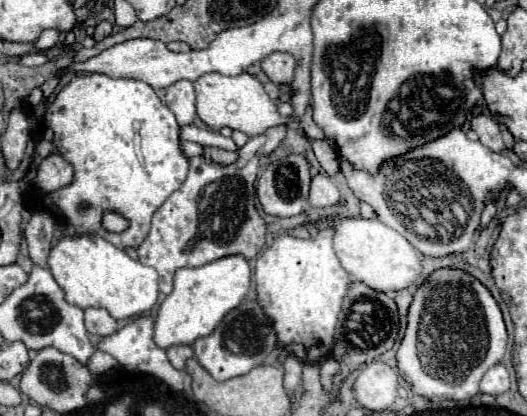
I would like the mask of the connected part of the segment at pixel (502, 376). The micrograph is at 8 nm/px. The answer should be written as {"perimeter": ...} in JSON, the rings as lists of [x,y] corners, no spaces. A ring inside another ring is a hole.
{"perimeter":[[[501,363],[495,365],[493,369],[489,369],[479,383],[479,391],[489,393],[493,397],[497,397],[501,393],[507,393],[509,387],[511,387],[511,379],[509,379],[509,373],[507,373],[505,365],[501,365]]]}

